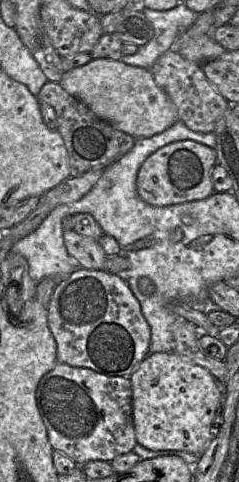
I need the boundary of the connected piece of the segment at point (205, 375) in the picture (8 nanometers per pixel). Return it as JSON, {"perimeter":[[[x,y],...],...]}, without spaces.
{"perimeter":[[[175,352],[149,354],[129,377],[136,441],[151,451],[183,451],[202,455],[215,432],[223,386],[204,367]]]}

